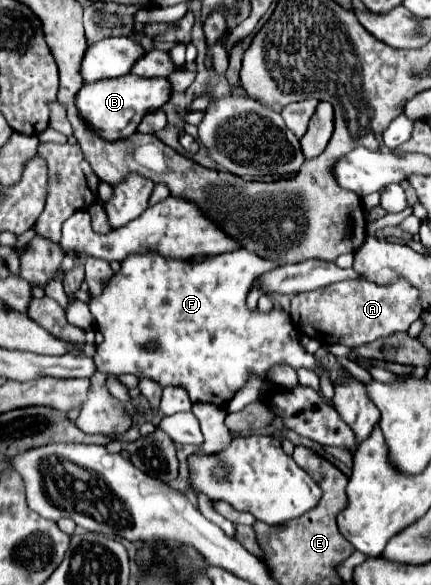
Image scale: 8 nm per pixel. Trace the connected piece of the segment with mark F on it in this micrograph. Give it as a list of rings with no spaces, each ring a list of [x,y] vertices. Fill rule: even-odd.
[[[247,249],[207,257],[199,263],[171,257],[163,259],[163,255],[157,253],[127,255],[121,261],[121,269],[113,273],[101,295],[89,299],[95,327],[103,333],[105,341],[97,347],[97,353],[93,357],[97,373],[93,373],[93,377],[89,379],[89,395],[81,407],[79,419],[75,421],[77,427],[85,433],[103,433],[109,437],[121,435],[131,427],[131,417],[127,409],[107,389],[107,379],[113,375],[133,374],[139,379],[148,377],[161,387],[183,387],[189,393],[191,403],[213,403],[217,407],[227,405],[253,375],[259,379],[267,379],[267,373],[275,365],[289,365],[295,371],[305,367],[321,375],[321,365],[315,355],[307,353],[299,339],[291,337],[295,325],[289,313],[285,313],[283,309],[261,313],[259,309],[251,311],[247,307],[249,285],[253,285],[253,281],[261,273],[277,267],[277,261],[257,257]]]

